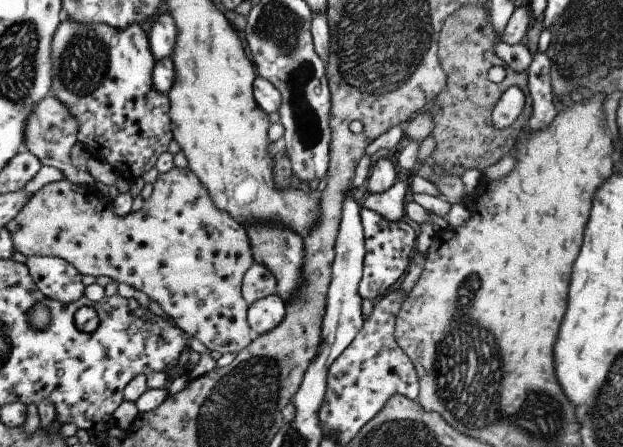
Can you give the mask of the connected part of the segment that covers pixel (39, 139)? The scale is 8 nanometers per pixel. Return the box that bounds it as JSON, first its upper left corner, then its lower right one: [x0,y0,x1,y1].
[26,94,95,186]

